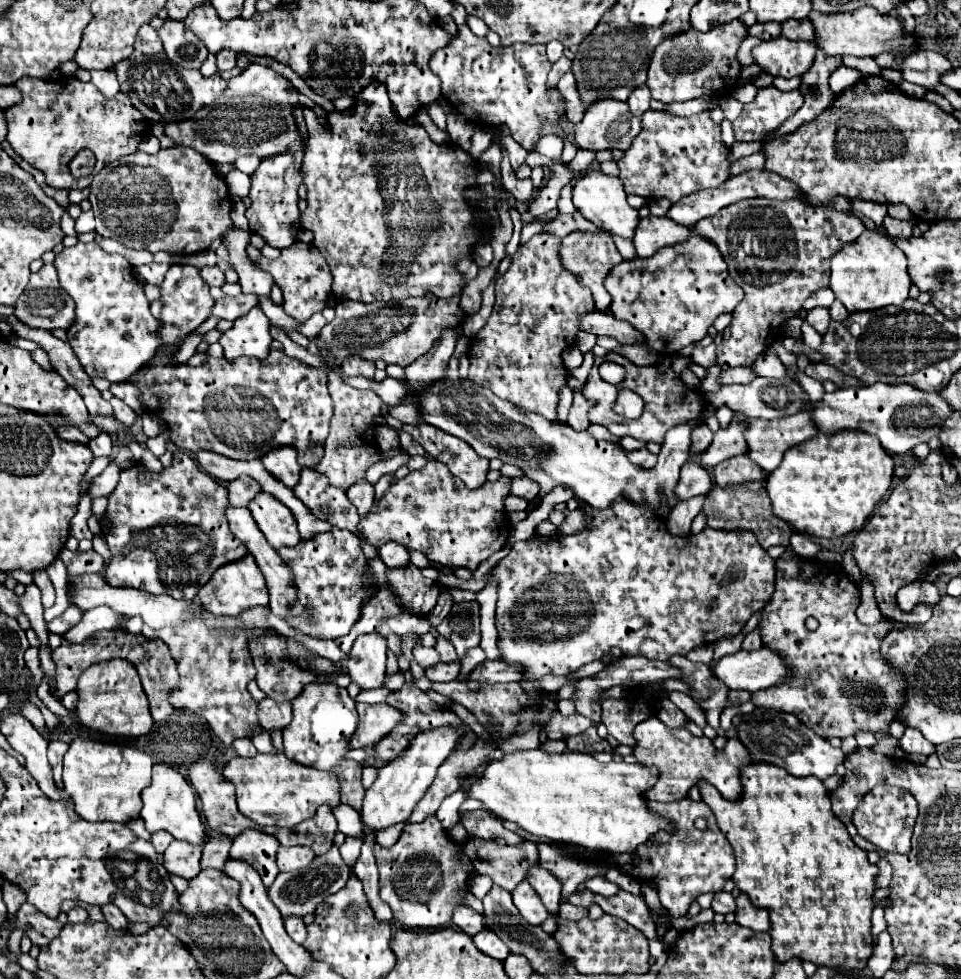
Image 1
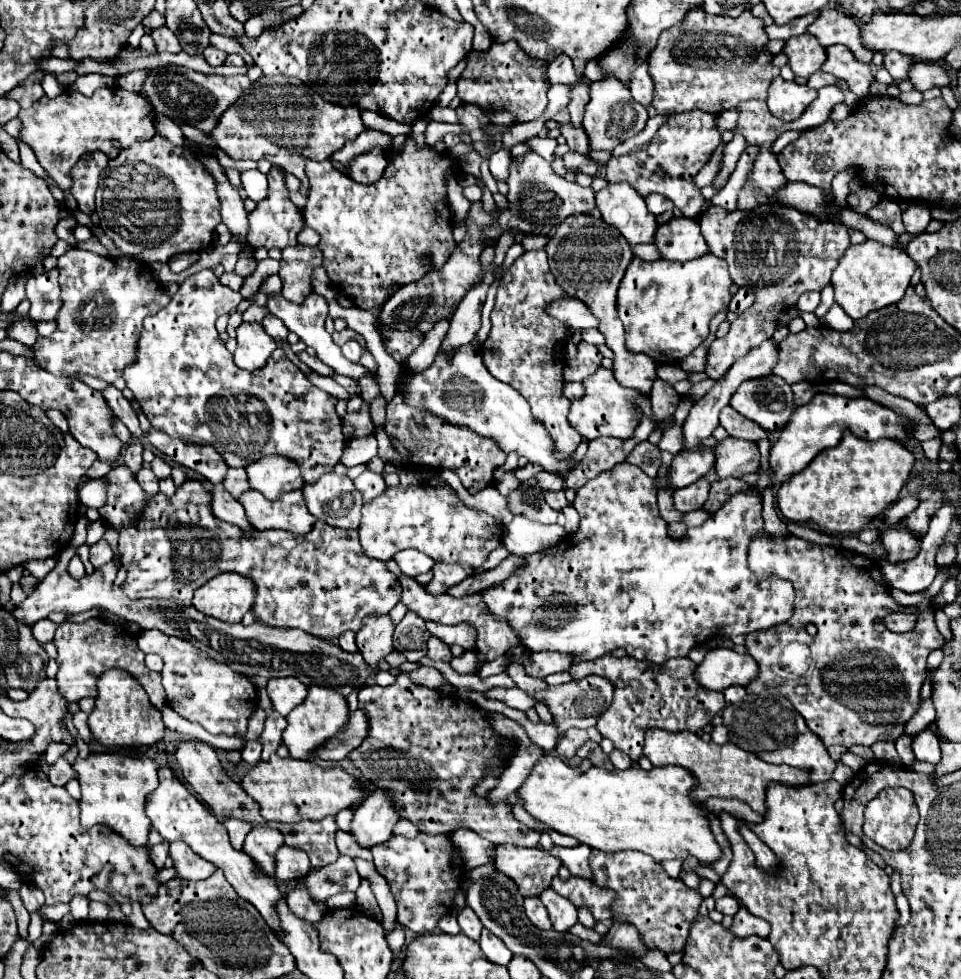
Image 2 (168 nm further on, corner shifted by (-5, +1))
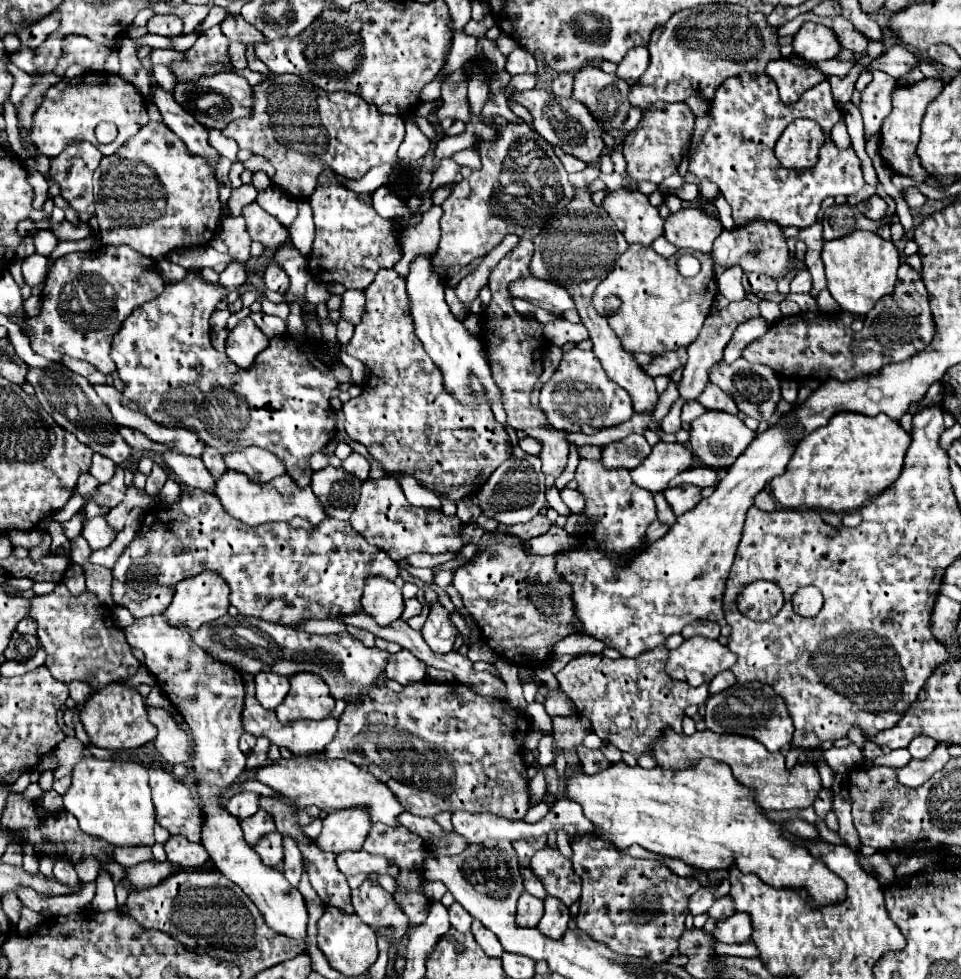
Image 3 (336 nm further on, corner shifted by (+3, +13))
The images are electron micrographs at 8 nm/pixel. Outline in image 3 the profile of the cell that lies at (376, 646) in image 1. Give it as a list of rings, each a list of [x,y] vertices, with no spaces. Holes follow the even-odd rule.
[[[368,577],[362,595],[362,607],[380,625],[396,621],[404,611],[402,591],[386,577]]]

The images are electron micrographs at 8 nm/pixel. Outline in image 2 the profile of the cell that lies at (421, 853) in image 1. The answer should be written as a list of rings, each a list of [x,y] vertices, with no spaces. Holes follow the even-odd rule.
[[[418,833],[414,839],[406,837],[392,837],[384,845],[376,845],[376,849],[370,849],[374,855],[376,871],[386,879],[390,885],[390,891],[398,905],[398,923],[412,929],[418,935],[432,933],[444,917],[444,913],[450,913],[454,909],[454,897],[458,889],[462,889],[466,867],[456,853],[456,847],[450,841],[450,835],[428,835]],[[448,873],[448,875],[442,875]],[[450,873],[454,879],[454,889],[450,885]]]

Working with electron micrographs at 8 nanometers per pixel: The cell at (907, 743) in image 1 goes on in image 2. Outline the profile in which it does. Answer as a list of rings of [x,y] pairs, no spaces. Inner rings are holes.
[[[924,729],[912,739],[912,749],[918,761],[938,763],[940,761],[940,739],[934,735],[932,729]]]

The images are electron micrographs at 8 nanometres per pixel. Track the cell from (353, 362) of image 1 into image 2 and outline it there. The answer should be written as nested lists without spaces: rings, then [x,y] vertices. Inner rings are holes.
[[[348,341],[348,343],[342,345],[342,353],[344,353],[344,357],[346,357],[348,361],[360,363],[360,357],[362,357],[364,349],[358,345],[358,341]]]

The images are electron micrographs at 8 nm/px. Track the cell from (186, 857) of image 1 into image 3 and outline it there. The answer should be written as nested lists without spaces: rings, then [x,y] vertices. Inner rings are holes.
[[[176,835],[168,839],[164,849],[168,853],[168,861],[182,867],[198,867],[210,859],[200,843],[192,845],[192,841],[184,841],[184,837],[176,837]]]

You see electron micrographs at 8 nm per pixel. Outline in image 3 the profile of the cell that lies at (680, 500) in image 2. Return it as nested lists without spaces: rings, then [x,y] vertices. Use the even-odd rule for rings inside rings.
[[[682,485],[682,487],[674,487],[674,489],[666,489],[664,497],[668,501],[668,505],[672,507],[674,515],[682,515],[690,509],[694,509],[700,501],[702,501],[702,489],[696,489],[694,485]]]

